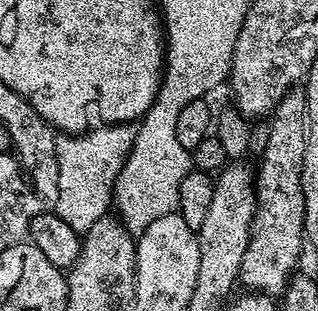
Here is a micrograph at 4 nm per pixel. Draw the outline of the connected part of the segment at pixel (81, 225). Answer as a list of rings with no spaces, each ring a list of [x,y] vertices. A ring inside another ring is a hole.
[[[101,124],[75,136],[57,137],[56,155],[60,167],[58,200],[54,213],[66,220],[70,228],[77,232],[87,232],[99,218],[109,213],[114,200],[114,187],[121,177],[120,165],[126,160],[129,161],[136,131],[137,127],[132,124]]]

